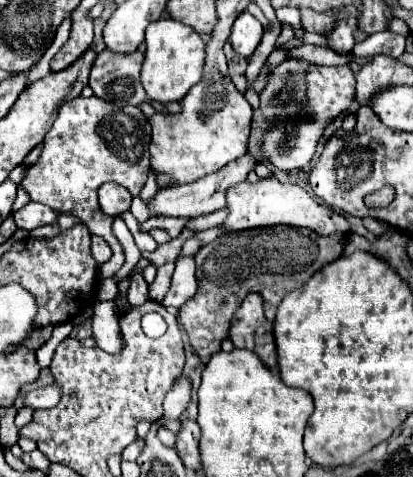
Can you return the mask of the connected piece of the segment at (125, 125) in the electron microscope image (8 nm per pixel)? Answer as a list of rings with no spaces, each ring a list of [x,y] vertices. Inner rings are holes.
[[[79,95],[71,101],[65,101],[51,131],[45,135],[43,153],[39,161],[27,169],[27,175],[21,181],[21,187],[29,193],[31,201],[45,203],[57,213],[55,222],[31,231],[30,236],[51,239],[61,232],[58,217],[73,215],[81,223],[85,223],[93,235],[99,235],[109,243],[113,255],[101,265],[101,279],[113,277],[123,267],[125,253],[111,231],[113,217],[103,215],[103,211],[99,211],[97,189],[105,181],[115,181],[127,187],[133,197],[137,197],[149,175],[149,139],[151,125],[139,107],[117,107],[95,95],[89,99]]]

